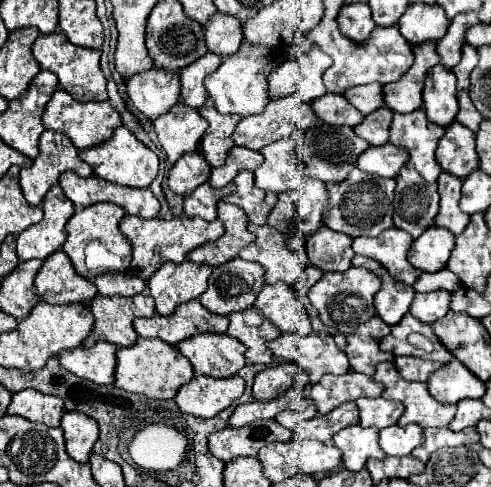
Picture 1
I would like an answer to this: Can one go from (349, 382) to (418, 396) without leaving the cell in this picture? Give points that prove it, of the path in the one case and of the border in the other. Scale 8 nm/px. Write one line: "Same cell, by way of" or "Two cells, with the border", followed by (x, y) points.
Two cells, with the border (373, 376), (373, 378), (375, 378), (376, 381), (382, 382), (385, 385), (385, 389), (382, 393), (382, 396)

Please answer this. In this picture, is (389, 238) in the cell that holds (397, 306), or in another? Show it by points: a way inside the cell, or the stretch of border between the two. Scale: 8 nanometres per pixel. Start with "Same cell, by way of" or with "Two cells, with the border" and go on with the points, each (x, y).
Two cells, with the border (355, 254), (375, 259), (388, 270), (388, 273), (392, 274), (392, 277), (396, 278), (396, 281), (413, 286)

